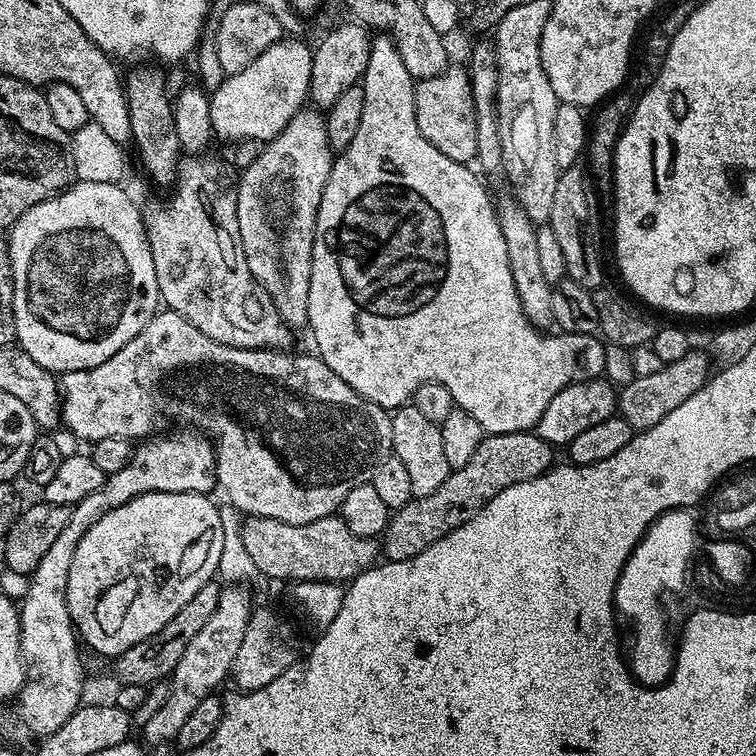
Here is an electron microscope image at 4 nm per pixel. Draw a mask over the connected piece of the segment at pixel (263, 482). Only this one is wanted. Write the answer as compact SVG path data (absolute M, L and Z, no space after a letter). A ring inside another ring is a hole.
M167 310L157 311L155 316L118 350L118 354L110 354L106 362L98 362L98 366L87 368L86 370L74 370L65 372L59 377L60 385L60 415L63 427L69 428L80 440L95 442L102 438L114 438L122 436L129 442L139 441L141 438L151 438L157 435L163 424L168 424L171 420L185 420L185 425L196 430L208 430L204 428L212 427L210 431L211 439L214 441L216 449L216 483L219 491L224 491L227 503L232 504L245 517L261 516L262 518L274 518L278 522L290 522L291 524L309 524L318 518L326 518L333 515L339 509L340 504L354 490L354 486L367 484L371 481L374 470L392 452L392 417L389 409L378 406L362 394L358 394L326 362L321 360L319 355L295 356L292 350L273 350L270 348L231 348L222 342L214 342L198 330L198 326L191 324L182 314L169 312Z

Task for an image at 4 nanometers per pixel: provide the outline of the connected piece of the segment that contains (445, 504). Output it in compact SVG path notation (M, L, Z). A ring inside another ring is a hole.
M535 431L511 432L497 436L485 435L484 441L474 450L470 462L466 466L449 471L446 482L434 490L434 494L426 494L413 498L406 506L395 509L391 513L388 527L382 533L382 556L385 561L409 560L426 546L438 542L446 534L450 534L458 526L470 522L478 510L485 508L506 486L514 486L514 482L526 482L535 476L542 476L553 467L553 445L546 444Z

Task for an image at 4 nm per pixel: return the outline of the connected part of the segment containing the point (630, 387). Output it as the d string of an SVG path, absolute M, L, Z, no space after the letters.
M690 350L684 358L678 358L678 362L661 364L654 374L645 376L632 376L629 384L619 389L618 392L618 414L633 430L643 430L650 426L658 426L670 410L678 410L690 394L694 394L703 384L707 384L710 379L710 356L707 351L696 352Z

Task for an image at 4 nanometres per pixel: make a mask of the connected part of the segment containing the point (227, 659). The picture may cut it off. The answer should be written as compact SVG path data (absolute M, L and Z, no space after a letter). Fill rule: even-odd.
M229 583L221 587L218 606L214 606L214 614L210 614L209 620L202 625L202 630L194 634L194 639L190 641L190 646L186 646L182 658L178 658L178 666L172 671L168 684L166 702L154 713L154 718L150 718L150 722L142 725L145 745L171 745L175 741L178 730L198 706L198 702L202 702L202 698L213 695L217 691L216 687L224 679L226 681L229 679L234 658L238 658L242 637L246 635L246 626L254 611L252 596L246 588L239 583Z

